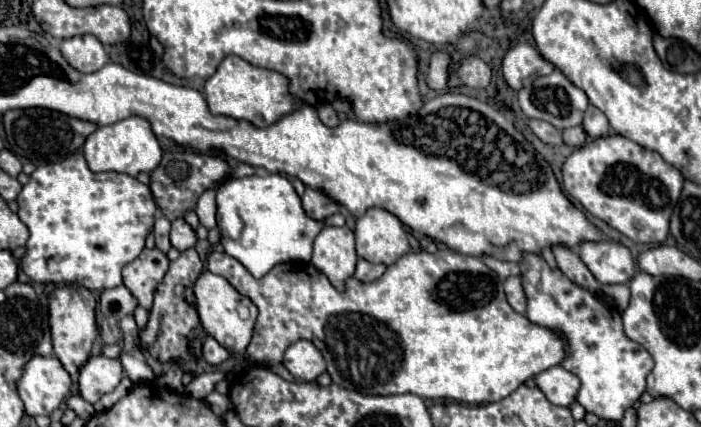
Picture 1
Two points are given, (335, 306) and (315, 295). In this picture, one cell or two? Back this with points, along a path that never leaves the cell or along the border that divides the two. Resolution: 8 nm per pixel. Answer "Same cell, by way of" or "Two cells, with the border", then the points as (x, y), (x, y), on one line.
Same cell, by way of (325, 300)

